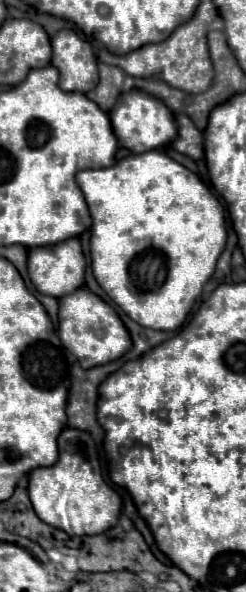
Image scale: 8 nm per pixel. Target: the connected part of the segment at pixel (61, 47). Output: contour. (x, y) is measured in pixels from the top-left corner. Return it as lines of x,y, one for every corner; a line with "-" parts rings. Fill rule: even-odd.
60,30
52,38
52,64
60,70
60,86
66,92
90,92
98,84
94,50
74,32

